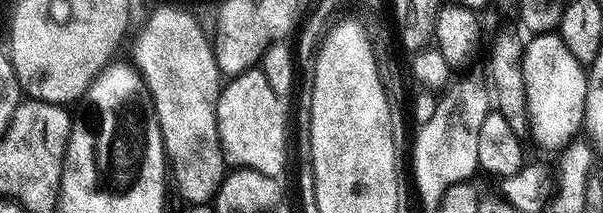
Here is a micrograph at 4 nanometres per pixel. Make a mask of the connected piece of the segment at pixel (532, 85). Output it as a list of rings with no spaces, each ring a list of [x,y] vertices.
[[[540,32],[530,37],[531,41],[525,44],[523,51],[523,73],[525,74],[525,98],[527,99],[527,109],[529,110],[529,118],[531,119],[531,136],[534,137],[543,148],[555,148],[561,150],[565,148],[572,140],[580,135],[580,130],[585,124],[585,98],[587,97],[587,72],[584,65],[577,62],[577,58],[573,58],[573,54],[569,54],[569,46],[565,46],[565,42],[555,32]]]

